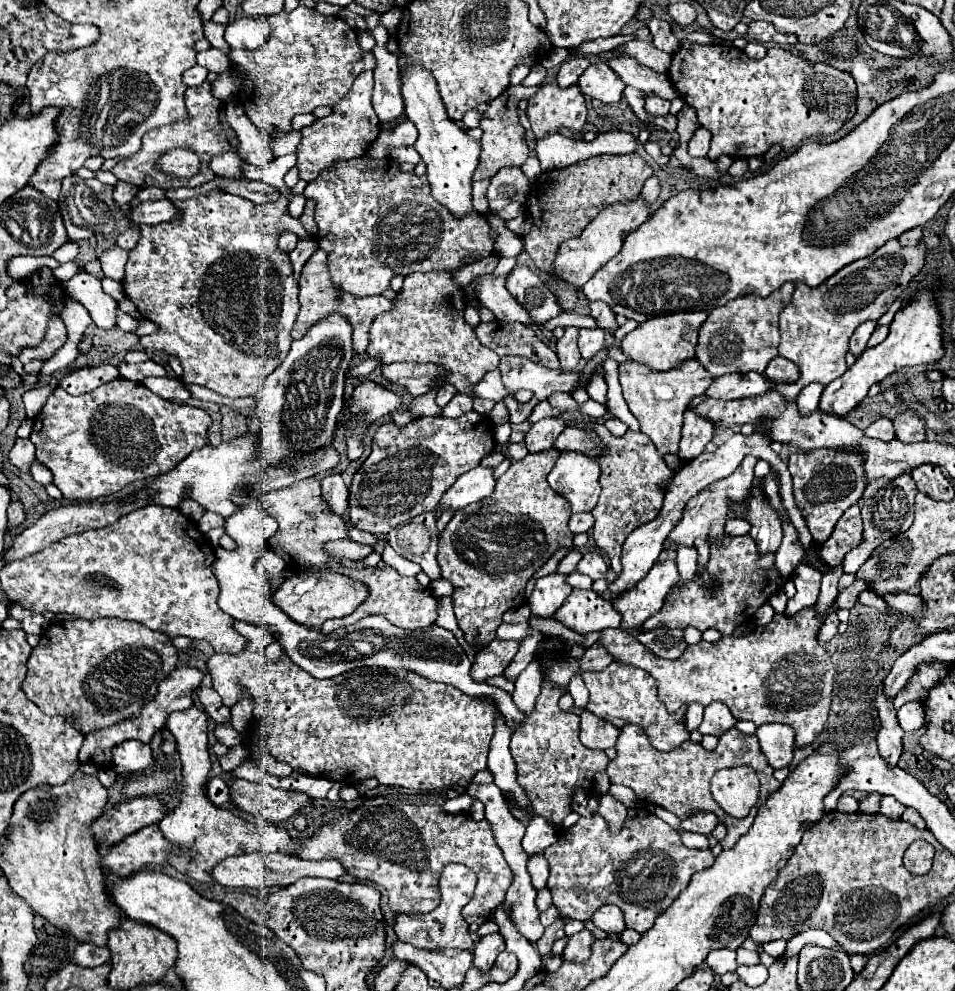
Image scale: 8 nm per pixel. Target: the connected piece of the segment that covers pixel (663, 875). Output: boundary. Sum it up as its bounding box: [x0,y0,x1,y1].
[536,809,714,955]

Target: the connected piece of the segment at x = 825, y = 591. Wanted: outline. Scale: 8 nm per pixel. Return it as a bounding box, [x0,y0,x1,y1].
[814,565,844,615]

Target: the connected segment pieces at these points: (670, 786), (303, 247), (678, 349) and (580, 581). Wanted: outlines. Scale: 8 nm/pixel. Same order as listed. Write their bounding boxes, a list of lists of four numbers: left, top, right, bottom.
[[606,723,780,849],[289,239,318,283],[622,311,706,371],[566,571,592,589]]

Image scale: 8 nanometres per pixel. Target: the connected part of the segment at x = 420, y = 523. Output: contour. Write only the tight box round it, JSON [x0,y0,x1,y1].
[388,511,440,581]

